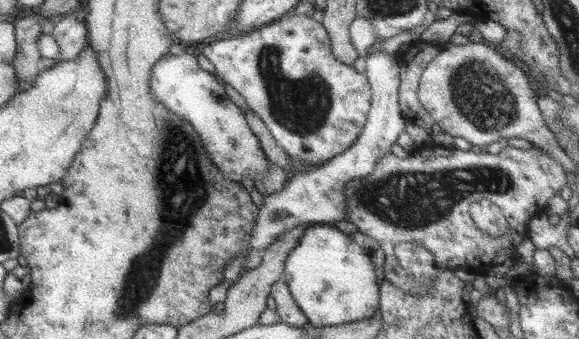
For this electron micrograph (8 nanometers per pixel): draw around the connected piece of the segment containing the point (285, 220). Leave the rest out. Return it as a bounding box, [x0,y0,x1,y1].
[225,50,407,284]

